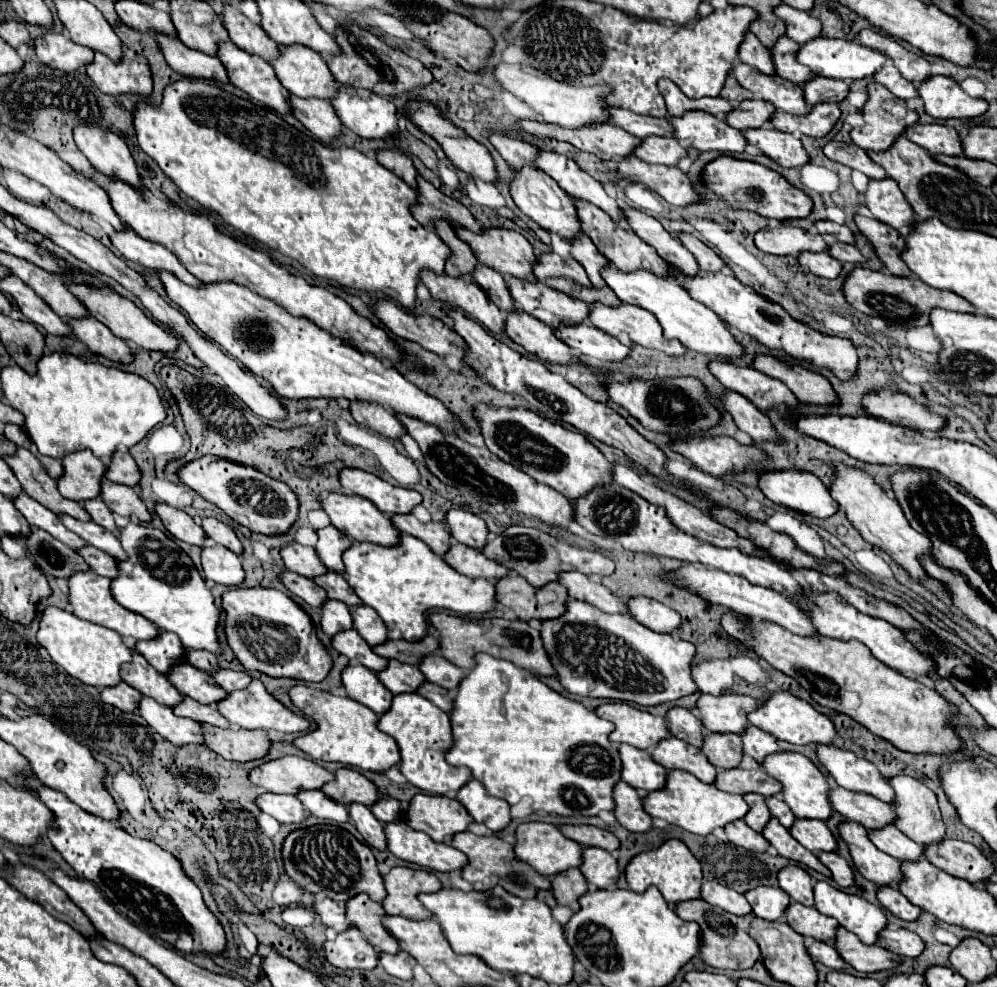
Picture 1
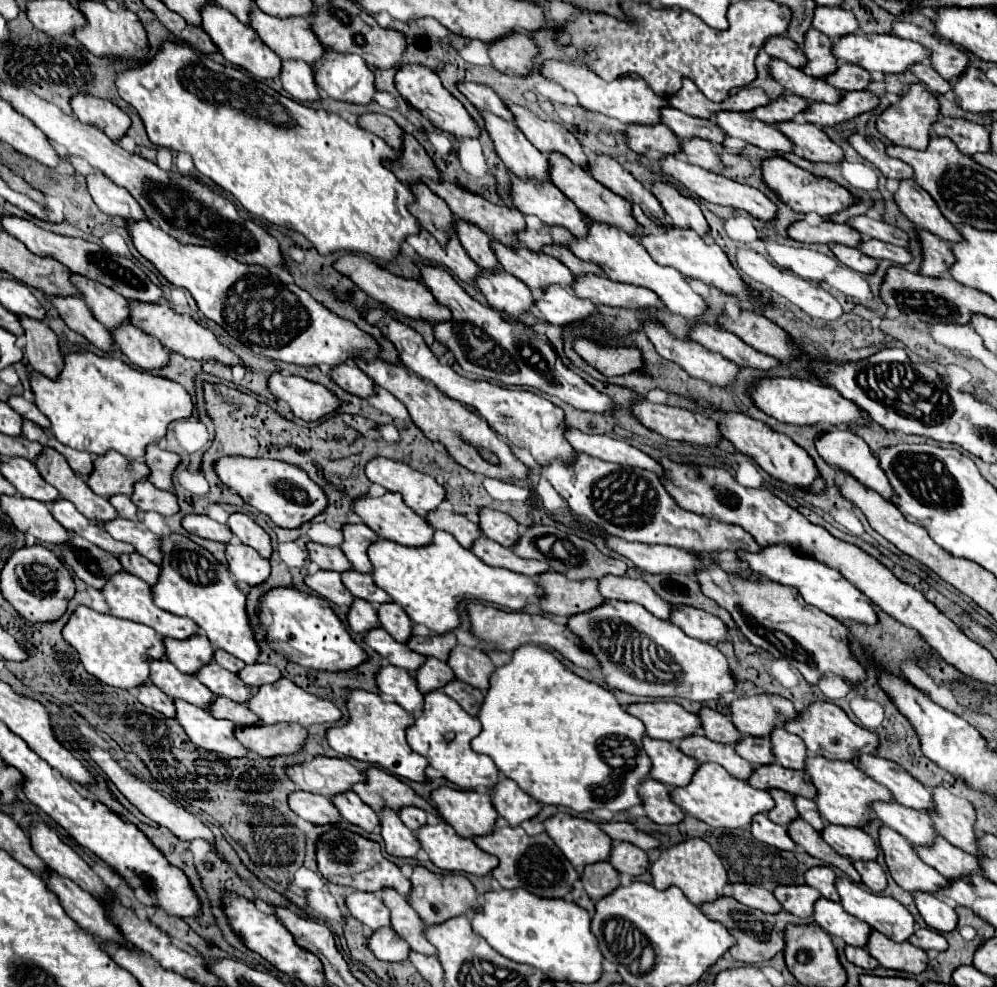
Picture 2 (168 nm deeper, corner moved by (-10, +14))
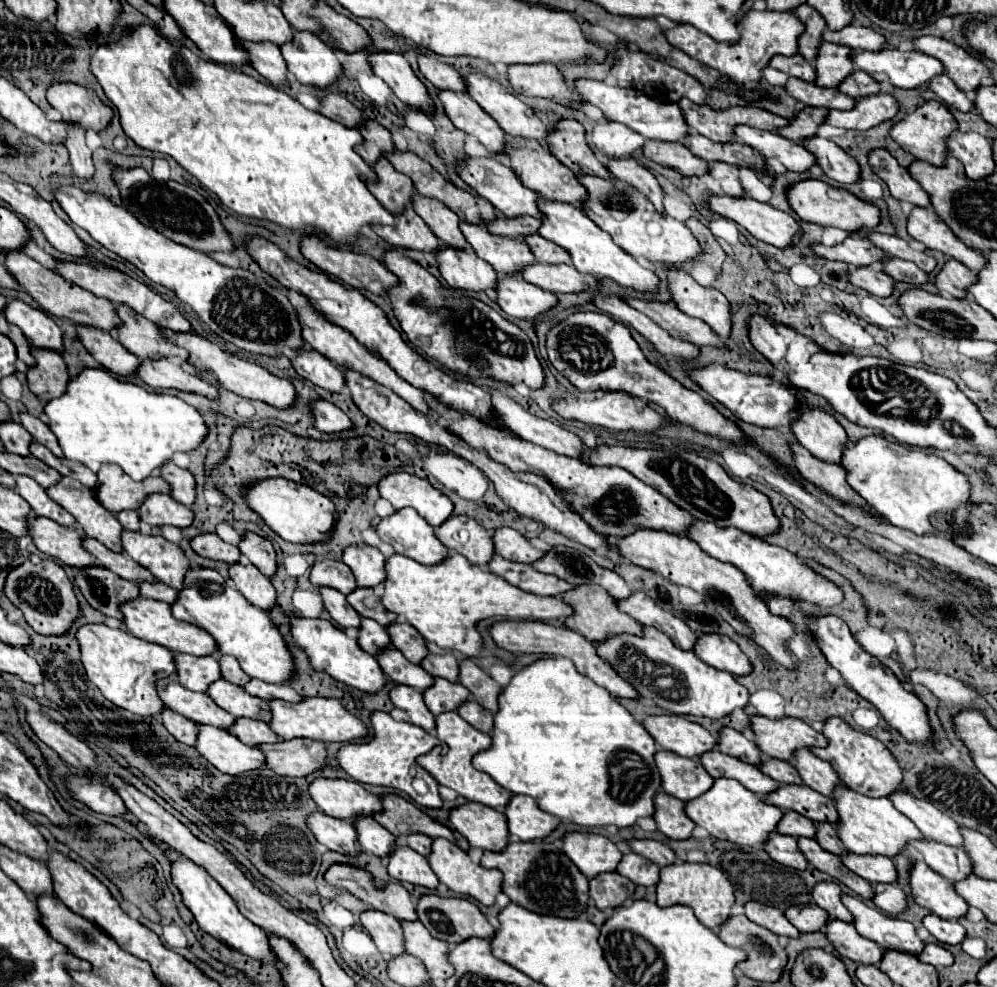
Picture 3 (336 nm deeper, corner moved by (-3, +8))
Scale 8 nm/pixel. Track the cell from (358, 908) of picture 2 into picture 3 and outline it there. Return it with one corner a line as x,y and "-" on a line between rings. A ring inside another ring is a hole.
368,908
366,912
362,912
360,920
384,956
394,958
394,956
406,954
402,928
394,916

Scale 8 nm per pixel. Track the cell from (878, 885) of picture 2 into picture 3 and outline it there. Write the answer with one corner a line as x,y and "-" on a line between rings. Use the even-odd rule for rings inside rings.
874,884
874,890
876,890
876,896
874,896
874,904
892,914
892,916
898,916
900,912
904,912
908,908
908,902
906,902
906,892
900,890
898,886
892,886
892,884

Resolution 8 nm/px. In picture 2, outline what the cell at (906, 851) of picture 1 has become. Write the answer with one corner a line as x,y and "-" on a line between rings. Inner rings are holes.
941,836
935,838
929,846
913,846
913,850
917,850
917,856
921,856
921,860
925,860
929,866
933,866
939,874
943,874
949,880
979,872
975,856
957,850
957,846
945,842
945,838

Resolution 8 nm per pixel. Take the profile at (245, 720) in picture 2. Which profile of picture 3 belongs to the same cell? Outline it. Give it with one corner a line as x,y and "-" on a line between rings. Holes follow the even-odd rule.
238,718
234,722
234,726
230,728
230,732
248,746
260,746
260,744
274,744
280,738
270,730
270,726
266,722
260,720
252,720
252,718

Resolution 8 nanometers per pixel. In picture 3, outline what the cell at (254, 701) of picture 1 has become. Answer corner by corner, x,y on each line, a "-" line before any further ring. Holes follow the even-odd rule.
304,698
298,704
272,700
268,704
272,710
270,728
278,732
282,740
310,738
310,740
320,740
330,744
330,742
352,742
358,738
366,738
368,734
368,728
354,714
350,714
336,698

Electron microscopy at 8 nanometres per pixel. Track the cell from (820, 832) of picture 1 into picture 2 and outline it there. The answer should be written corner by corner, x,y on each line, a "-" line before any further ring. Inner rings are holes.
825,822
825,830
821,830
821,838
841,856
853,860
875,860
879,848
875,842
861,830
851,826
837,826

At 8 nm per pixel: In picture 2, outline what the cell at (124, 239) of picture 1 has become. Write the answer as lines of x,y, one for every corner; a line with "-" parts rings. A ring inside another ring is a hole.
89,174
87,186
89,186
89,194
93,196
93,200
101,208
101,212
105,212
109,216
121,216
127,222
147,220
145,212
141,212
139,202
135,198
131,198
131,194
125,188
113,184
103,174

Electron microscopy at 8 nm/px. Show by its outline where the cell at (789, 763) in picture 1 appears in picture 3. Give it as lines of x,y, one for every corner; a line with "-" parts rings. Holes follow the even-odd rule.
850,788
836,790
836,808
840,814
840,822
834,826
842,844
854,854
872,854
872,856
888,856
904,852
912,840
924,840
922,832
914,828
914,822
900,814
888,798
868,798

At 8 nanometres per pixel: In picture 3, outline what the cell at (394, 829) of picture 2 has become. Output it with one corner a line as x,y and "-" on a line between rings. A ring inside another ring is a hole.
398,846
388,858
388,874
394,880
410,882
414,886
424,886
430,890
438,888
438,878
434,876
428,860
408,846

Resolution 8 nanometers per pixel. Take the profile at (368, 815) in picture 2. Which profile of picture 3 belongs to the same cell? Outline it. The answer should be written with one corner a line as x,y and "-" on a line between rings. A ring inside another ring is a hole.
358,818
354,828
358,832
360,846
368,854
386,858
398,846
398,838
394,834
390,834
384,826
380,826
374,818

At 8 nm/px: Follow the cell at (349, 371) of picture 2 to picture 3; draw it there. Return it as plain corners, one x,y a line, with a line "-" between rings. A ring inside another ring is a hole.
308,346
302,348
302,352
296,352
296,358
292,358
290,362
292,362
294,370
302,378
310,380
314,386
326,388
330,392
340,392
346,388
342,370
332,360
310,350

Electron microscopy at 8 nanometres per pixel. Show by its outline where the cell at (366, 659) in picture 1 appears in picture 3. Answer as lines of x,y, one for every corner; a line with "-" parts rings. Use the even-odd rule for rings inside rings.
388,648
386,652
382,652
378,656
378,662
386,672
386,676
398,684
412,686
420,692
424,692
430,684
434,684
434,676
430,676
422,666
406,660
406,656
402,656
402,652
396,648

